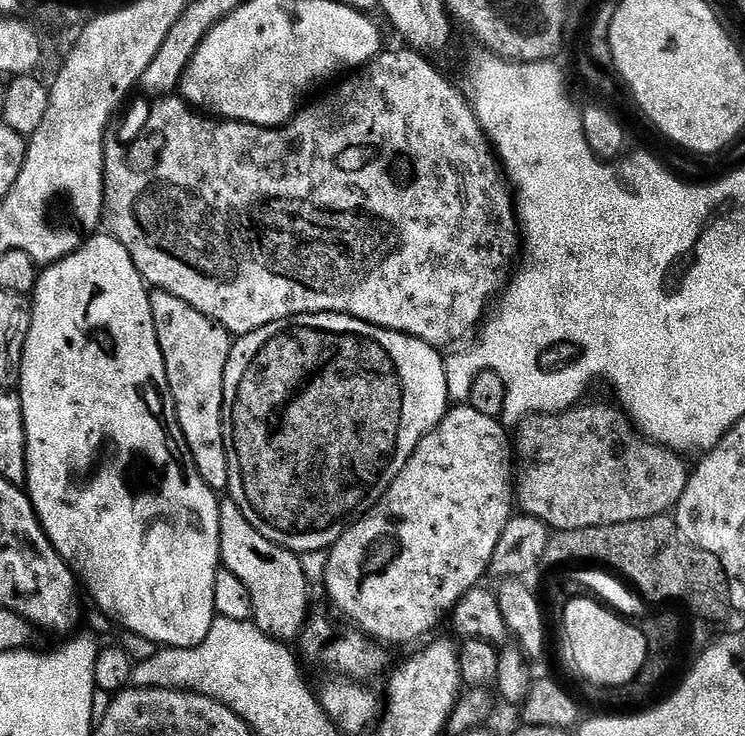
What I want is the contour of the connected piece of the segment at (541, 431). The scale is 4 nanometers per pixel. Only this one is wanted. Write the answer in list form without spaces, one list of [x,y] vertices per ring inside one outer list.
[[[577,403],[577,407],[580,409],[580,412],[574,412],[572,410],[572,416],[565,416],[563,412],[558,412],[555,414],[528,414],[523,417],[519,421],[518,427],[520,429],[517,430],[516,436],[514,432],[514,500],[517,505],[520,504],[525,513],[529,516],[537,516],[542,523],[548,525],[549,529],[552,530],[567,530],[570,528],[593,528],[594,526],[602,526],[603,524],[621,524],[622,522],[626,522],[627,520],[645,520],[646,518],[650,518],[651,516],[663,516],[665,514],[671,513],[673,511],[674,506],[678,501],[680,501],[680,495],[682,494],[682,490],[686,486],[686,482],[688,481],[690,475],[689,465],[684,465],[684,460],[679,451],[665,448],[662,444],[657,444],[656,441],[648,439],[647,436],[641,434],[638,431],[637,425],[633,423],[631,419],[623,411],[621,412],[608,412],[608,408],[586,408],[583,403]]]

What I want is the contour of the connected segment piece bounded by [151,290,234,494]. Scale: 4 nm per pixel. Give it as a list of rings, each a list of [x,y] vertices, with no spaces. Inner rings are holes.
[[[156,290],[151,293],[151,298],[152,313],[154,314],[154,330],[158,334],[158,346],[162,350],[162,358],[164,359],[164,365],[166,366],[168,395],[172,397],[172,405],[176,411],[176,421],[184,435],[184,441],[188,447],[189,457],[192,465],[198,470],[202,482],[206,482],[206,486],[210,486],[213,492],[217,494],[223,493],[228,486],[228,451],[224,449],[224,367],[228,361],[228,355],[232,353],[232,346],[234,343],[233,337],[221,324],[216,324],[209,316],[203,316],[201,312],[194,310],[194,306],[182,302],[182,298],[174,298],[174,294]]]

